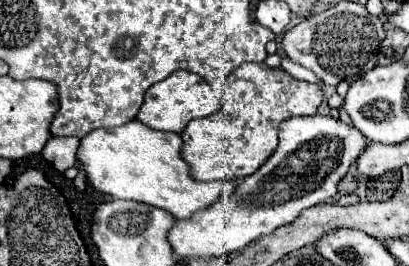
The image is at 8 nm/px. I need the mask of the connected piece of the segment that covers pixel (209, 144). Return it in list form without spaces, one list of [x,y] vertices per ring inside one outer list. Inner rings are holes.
[[[242,64],[236,68],[224,88],[224,98],[222,98],[222,108],[208,116],[208,118],[198,118],[188,124],[188,128],[180,134],[182,136],[182,158],[190,166],[190,174],[196,180],[202,182],[214,182],[214,180],[224,180],[232,182],[244,176],[254,174],[276,150],[278,146],[278,126],[280,122],[292,118],[292,116],[310,116],[318,112],[318,106],[322,104],[322,90],[318,84],[310,82],[300,82],[292,78],[284,70],[272,70],[264,64]]]

